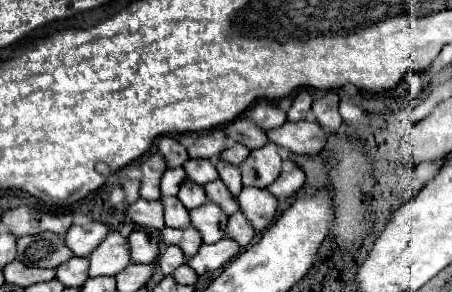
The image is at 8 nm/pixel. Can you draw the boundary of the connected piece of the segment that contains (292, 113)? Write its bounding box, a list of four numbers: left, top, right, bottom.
[287,92,313,122]

